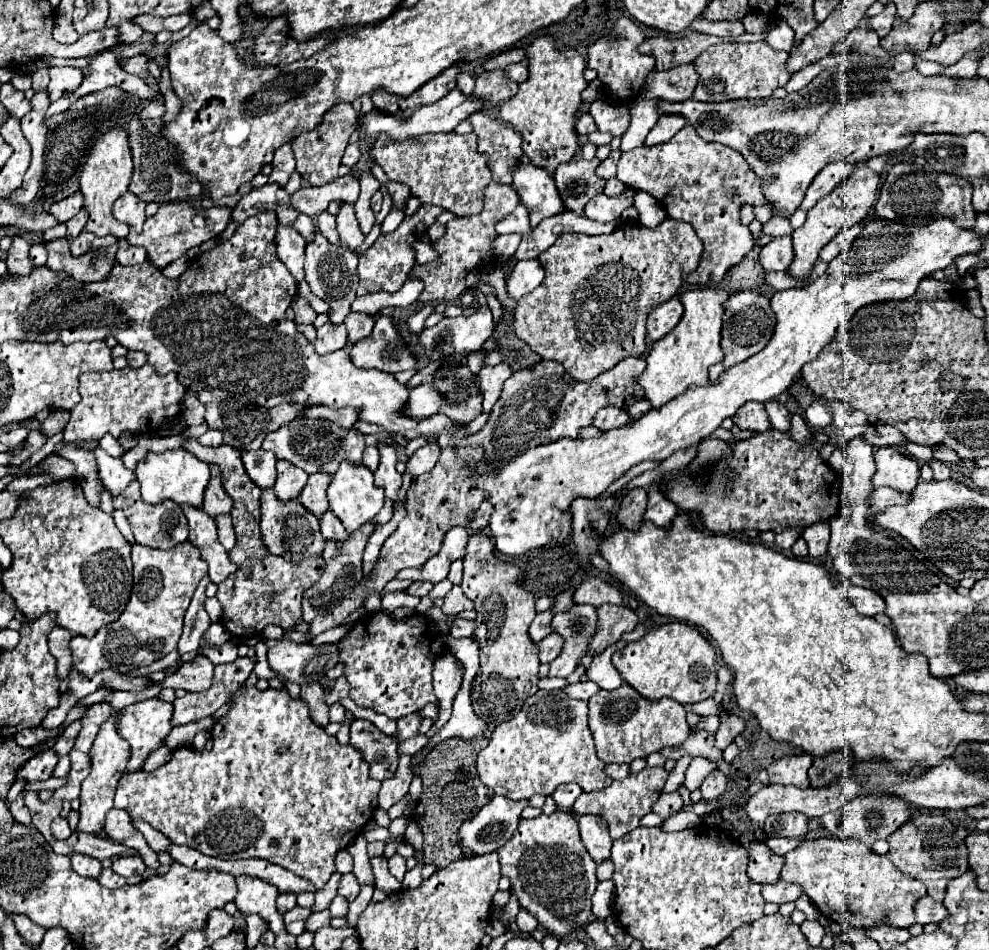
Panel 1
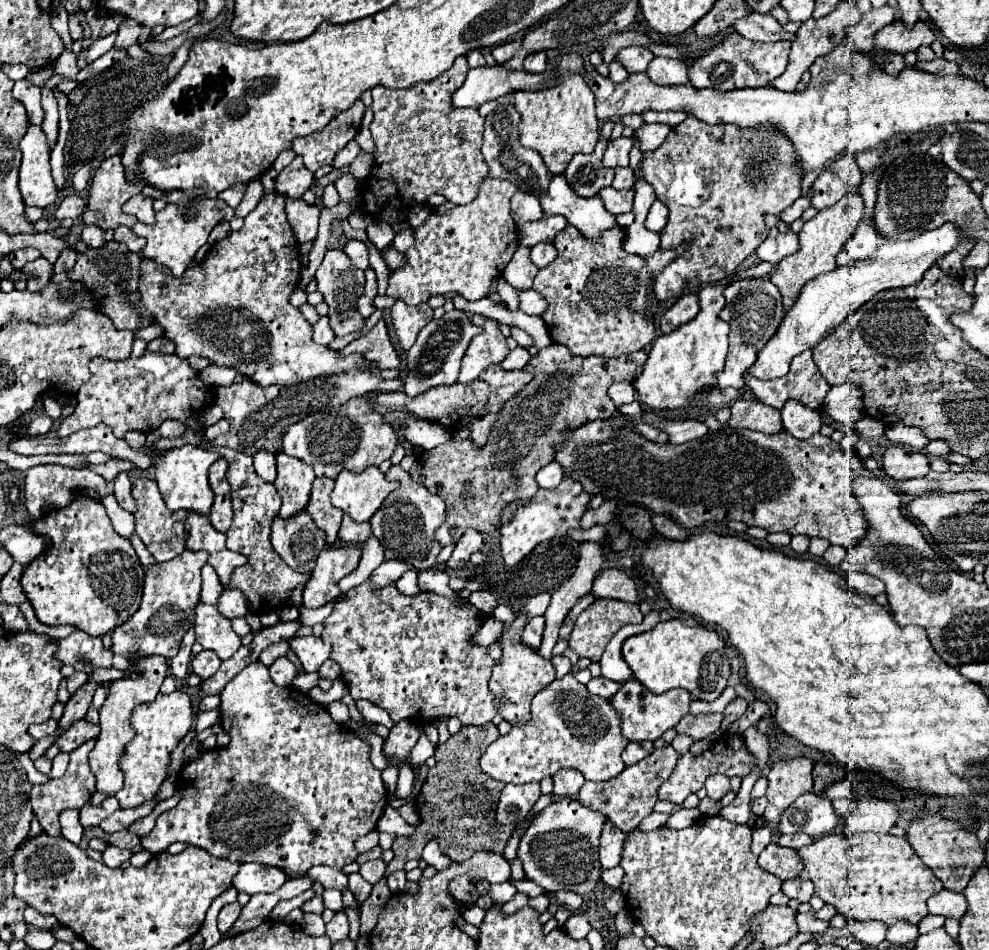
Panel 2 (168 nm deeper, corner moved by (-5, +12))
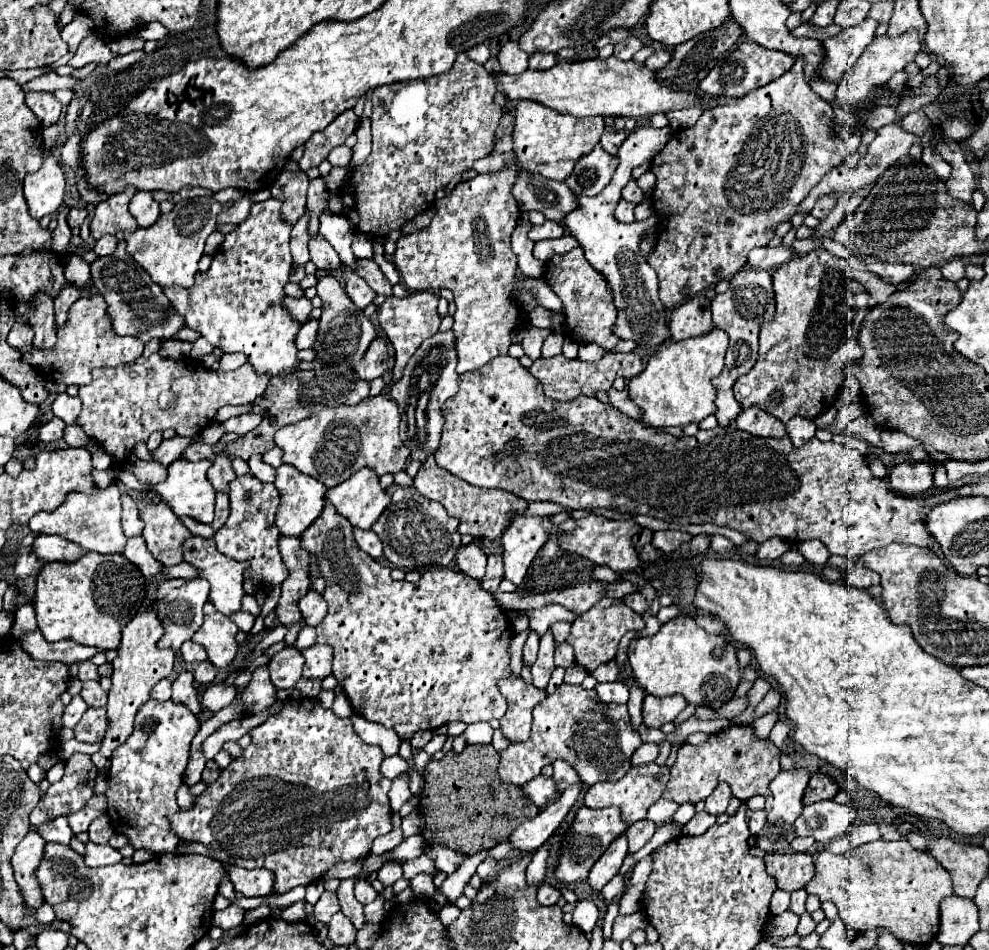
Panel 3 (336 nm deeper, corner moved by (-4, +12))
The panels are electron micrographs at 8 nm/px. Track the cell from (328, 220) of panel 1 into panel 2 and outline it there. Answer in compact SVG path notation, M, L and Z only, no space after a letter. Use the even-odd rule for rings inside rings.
M348 239L344 251L350 257L354 267L360 267L360 269L368 269L370 267L370 263L368 263L368 249L366 249L366 245L362 241Z

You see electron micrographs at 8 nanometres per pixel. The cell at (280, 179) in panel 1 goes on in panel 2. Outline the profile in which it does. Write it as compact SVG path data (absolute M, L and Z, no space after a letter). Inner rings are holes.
M296 155L294 161L278 173L276 191L288 197L302 197L302 193L310 187L314 175L302 165L302 157Z

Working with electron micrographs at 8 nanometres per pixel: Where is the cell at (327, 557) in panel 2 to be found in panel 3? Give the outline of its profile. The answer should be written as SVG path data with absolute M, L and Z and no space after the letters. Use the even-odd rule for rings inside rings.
M313 589L299 601L299 609L303 613L303 619L307 625L317 627L319 621L327 613L327 601L321 597L321 593L315 593Z

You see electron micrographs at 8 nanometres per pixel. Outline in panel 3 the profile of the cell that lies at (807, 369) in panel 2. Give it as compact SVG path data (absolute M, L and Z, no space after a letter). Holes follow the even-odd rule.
M821 247L809 251L809 253L803 255L801 259L793 259L793 261L789 261L789 263L777 267L777 271L773 273L775 317L773 317L773 321L767 321L765 325L761 325L761 333L759 333L759 357L757 357L755 367L753 367L747 375L739 377L739 379L735 381L735 387L733 387L733 389L735 389L735 399L741 403L743 409L757 405L757 407L761 407L765 413L769 413L769 415L777 417L779 421L787 423L787 421L789 421L791 417L795 417L795 415L801 415L801 417L813 421L817 415L821 415L823 411L827 411L827 409L833 407L833 403L835 403L835 399L837 399L837 395L839 395L839 387L843 387L843 383L845 383L845 379L847 379L845 369L849 369L849 365L857 365L857 361L863 357L863 349L861 349L861 345L857 345L857 333L861 331L861 321L865 319L865 313L869 311L869 293L867 293L867 289L861 285L861 295L853 295L853 279L847 277L847 269L849 269L849 261L845 261L845 259L841 259L841 257L837 257L837 255L831 255L831 253L827 253L825 249L821 249Z

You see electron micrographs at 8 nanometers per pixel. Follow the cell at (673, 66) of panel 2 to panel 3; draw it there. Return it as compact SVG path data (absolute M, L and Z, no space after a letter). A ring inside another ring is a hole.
M659 49L659 51L655 51L655 53L649 57L649 61L645 61L645 65L647 65L651 71L659 71L663 65L669 63L669 59L671 59L671 53L665 51L665 49Z

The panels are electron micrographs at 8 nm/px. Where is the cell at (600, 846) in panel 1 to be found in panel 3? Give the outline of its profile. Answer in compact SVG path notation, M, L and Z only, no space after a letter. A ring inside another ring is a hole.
M621 835L607 847L603 857L591 867L589 879L587 879L589 887L595 891L601 891L619 873L619 867L625 857L627 857L627 837Z

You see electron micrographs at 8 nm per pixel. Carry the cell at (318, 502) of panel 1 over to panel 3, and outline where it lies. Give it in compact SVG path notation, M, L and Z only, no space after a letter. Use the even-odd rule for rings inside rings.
M325 505L321 517L301 535L301 547L309 553L313 553L317 557L317 565L319 565L319 573L321 577L327 581L327 587L325 587L325 601L329 603L329 611L325 615L325 619L317 625L317 643L323 643L323 645L329 645L335 649L335 657L333 657L333 677L339 681L339 685L343 687L345 695L349 697L351 701L351 707L353 707L353 713L365 717L367 721L373 721L373 723L381 723L393 731L397 731L397 735L403 739L403 741L411 741L411 737L421 731L421 729L437 729L449 721L463 721L463 723L479 723L479 721L491 721L491 719L501 719L507 711L507 699L501 695L499 687L497 687L497 681L499 679L505 679L505 677L511 677L513 671L511 671L511 665L509 665L509 643L515 635L513 631L513 623L507 621L505 623L505 611L497 605L497 601L493 601L493 595L483 591L481 589L481 583L471 579L471 577L465 577L461 575L459 571L453 571L453 569L431 569L431 571L425 571L421 575L421 579L417 583L407 583L407 581L395 581L391 579L391 569L379 561L375 561L373 557L369 557L367 553L363 553L359 549L359 545L355 543L355 537L353 537L353 527L349 525L349 521L345 521L345 517L341 517L333 505Z

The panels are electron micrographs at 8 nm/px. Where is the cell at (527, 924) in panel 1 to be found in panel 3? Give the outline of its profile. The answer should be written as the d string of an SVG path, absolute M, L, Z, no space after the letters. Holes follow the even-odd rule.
M543 883L543 885L539 887L537 901L539 901L541 905L555 905L555 903L559 901L559 897L561 897L561 891L559 891L557 887L553 887L553 885L549 885L549 883Z

